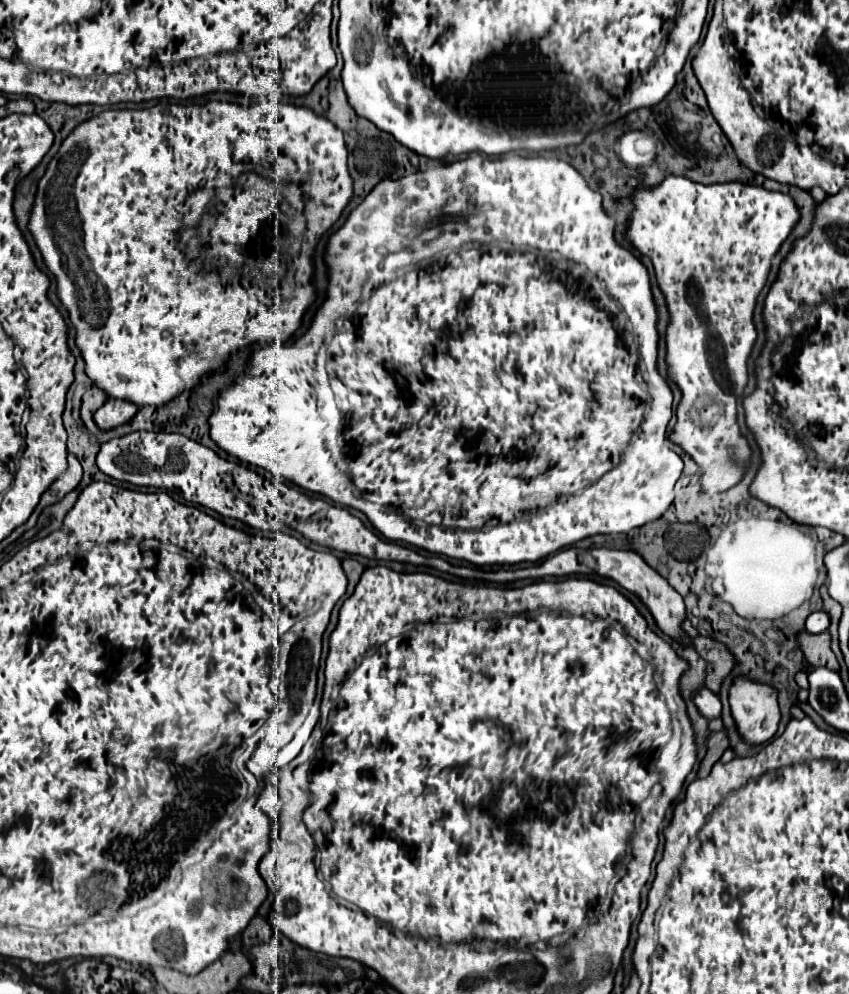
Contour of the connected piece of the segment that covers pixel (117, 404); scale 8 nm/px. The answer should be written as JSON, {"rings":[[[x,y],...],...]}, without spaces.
{"rings":[[[106,400],[106,404],[96,412],[94,420],[100,430],[112,430],[130,422],[136,416],[136,412],[138,408],[134,404],[128,404],[124,400]]]}

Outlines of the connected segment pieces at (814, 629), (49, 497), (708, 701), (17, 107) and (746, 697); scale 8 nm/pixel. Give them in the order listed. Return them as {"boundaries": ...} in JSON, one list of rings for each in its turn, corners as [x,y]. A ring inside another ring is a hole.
{"boundaries":[[[[812,612],[808,618],[806,618],[806,630],[810,632],[810,634],[820,634],[820,632],[824,632],[826,628],[828,628],[828,624],[830,624],[830,618],[828,618],[828,614],[826,612]]],[[[68,456],[68,472],[64,476],[60,476],[44,494],[40,506],[48,506],[48,504],[54,504],[58,502],[60,498],[64,498],[68,492],[72,492],[82,480],[82,466],[80,462],[76,460],[76,456]]],[[[702,688],[700,694],[694,698],[694,702],[696,702],[698,710],[706,718],[718,718],[722,714],[722,702],[720,702],[720,698],[714,692],[710,692],[708,688]]],[[[18,98],[18,100],[10,100],[8,104],[6,104],[6,110],[8,110],[8,114],[32,114],[34,112],[34,104],[32,104],[32,100],[28,100],[28,98]]],[[[738,678],[730,688],[730,708],[744,740],[760,744],[776,734],[780,710],[774,688]]]]}

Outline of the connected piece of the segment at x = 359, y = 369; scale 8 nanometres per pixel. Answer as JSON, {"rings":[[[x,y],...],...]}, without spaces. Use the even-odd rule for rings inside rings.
{"rings":[[[476,152],[468,154],[462,160],[436,166],[426,172],[416,172],[412,176],[404,176],[398,180],[384,180],[364,198],[364,202],[358,208],[350,212],[344,226],[330,236],[326,248],[326,264],[330,268],[328,298],[318,308],[316,318],[304,336],[294,338],[292,334],[288,340],[252,342],[246,348],[240,348],[238,352],[230,354],[228,360],[233,360],[233,364],[245,364],[248,376],[238,380],[232,388],[220,392],[218,410],[208,420],[210,436],[222,450],[248,464],[270,470],[274,476],[278,476],[274,477],[271,474],[270,482],[276,486],[292,480],[304,490],[328,496],[340,506],[364,512],[368,520],[374,524],[374,528],[390,540],[400,540],[434,554],[468,560],[476,566],[538,562],[548,554],[564,546],[570,546],[586,536],[630,532],[632,528],[652,522],[666,512],[666,508],[674,500],[674,484],[682,474],[682,458],[666,444],[666,426],[672,416],[672,392],[668,388],[668,382],[656,370],[656,308],[650,292],[648,272],[646,266],[630,250],[618,246],[612,234],[612,220],[602,210],[600,194],[590,190],[590,186],[574,166],[558,158],[490,158]],[[468,210],[476,210],[478,214],[482,212],[486,216],[486,224],[480,234],[484,234],[484,240],[488,242],[476,244],[476,248],[470,250],[464,248],[460,252],[448,254],[444,262],[432,262],[420,268],[422,260],[414,258],[410,242],[414,240],[414,236],[436,226],[432,224],[432,220],[422,218],[452,216],[456,212],[464,214]],[[570,276],[594,276],[600,282],[596,288],[584,290],[584,296],[572,296],[572,292],[568,292],[568,296],[560,296],[560,288],[564,288],[564,284],[560,282],[578,282],[578,278]],[[329,335],[332,335],[332,338],[326,344],[328,355],[326,352],[320,353],[319,349]],[[319,355],[321,378],[320,386],[317,386],[315,366]],[[618,464],[620,476],[608,476],[608,472],[612,472]],[[502,524],[508,524],[508,528],[512,526],[514,530],[518,526],[518,530],[486,532]]]}

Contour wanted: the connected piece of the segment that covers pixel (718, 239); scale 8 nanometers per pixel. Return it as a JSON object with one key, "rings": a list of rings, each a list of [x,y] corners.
{"rings":[[[668,174],[664,182],[654,188],[638,184],[630,202],[632,212],[628,216],[630,220],[624,238],[638,252],[652,260],[658,286],[666,298],[670,322],[682,322],[672,326],[672,330],[666,330],[668,376],[682,393],[676,410],[678,422],[670,434],[670,440],[690,454],[698,464],[702,492],[726,492],[728,488],[740,484],[752,458],[752,448],[746,436],[740,432],[736,420],[736,408],[738,398],[743,396],[748,384],[748,358],[758,336],[754,326],[756,298],[768,280],[774,254],[798,224],[800,210],[790,194],[772,192],[742,182],[706,186],[676,174]]]}

